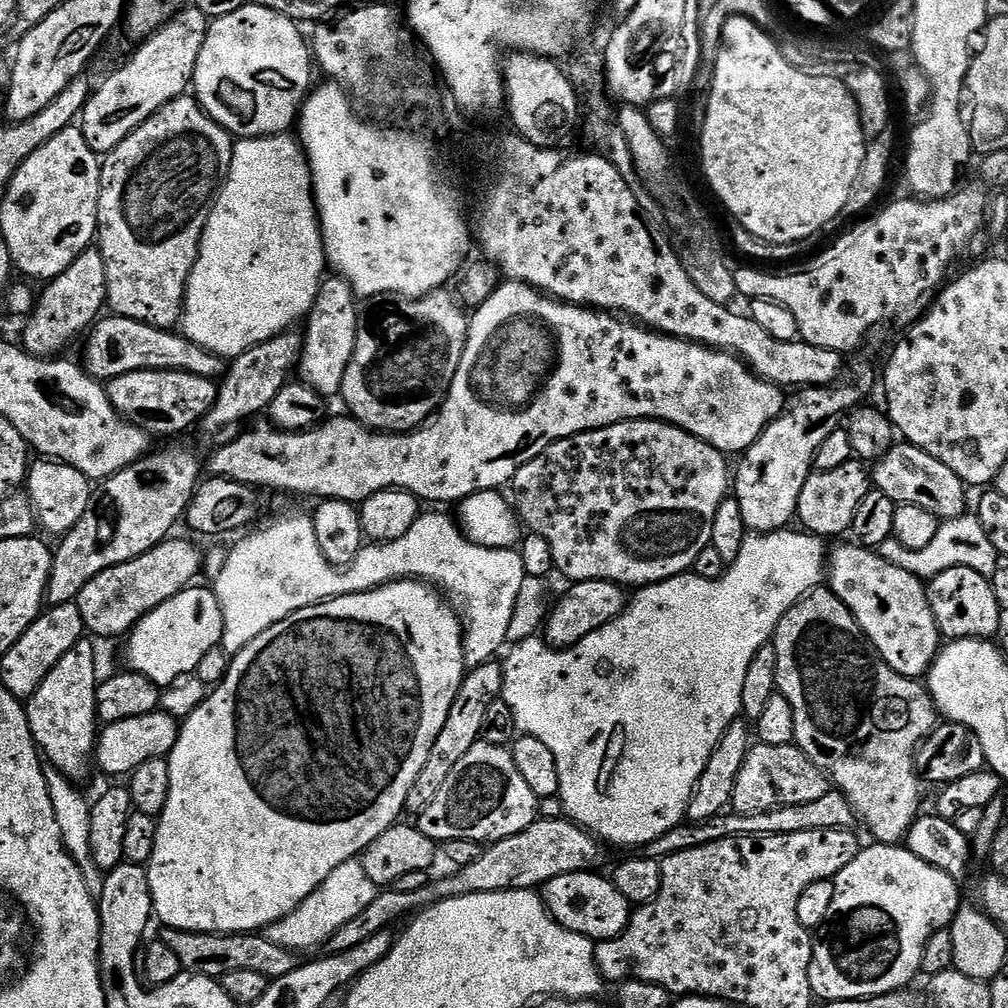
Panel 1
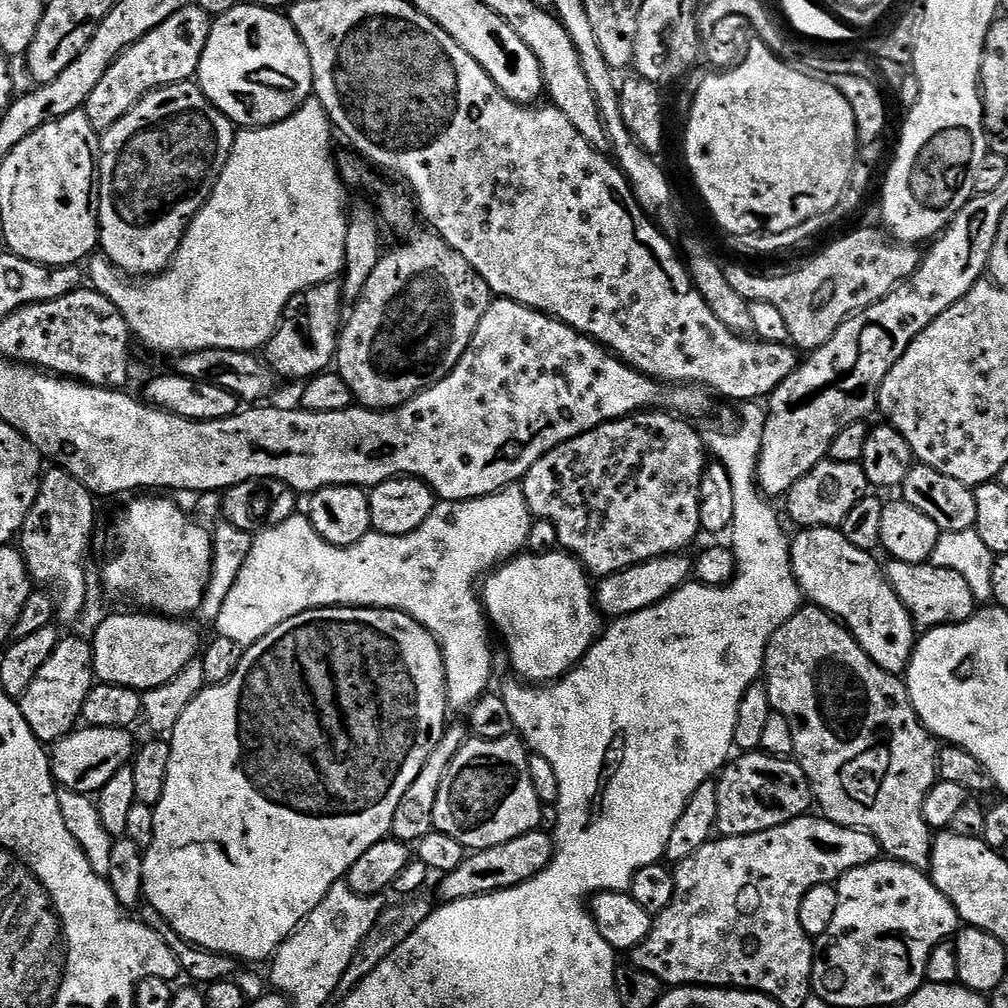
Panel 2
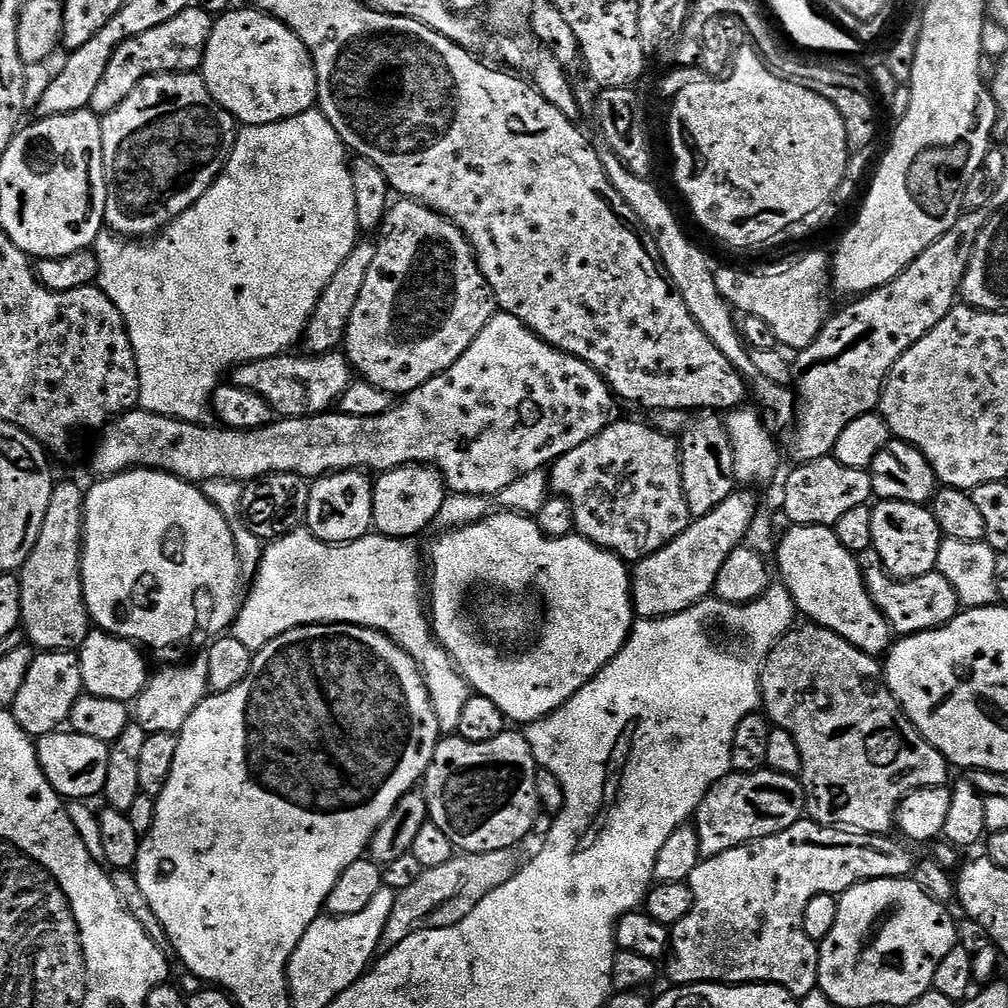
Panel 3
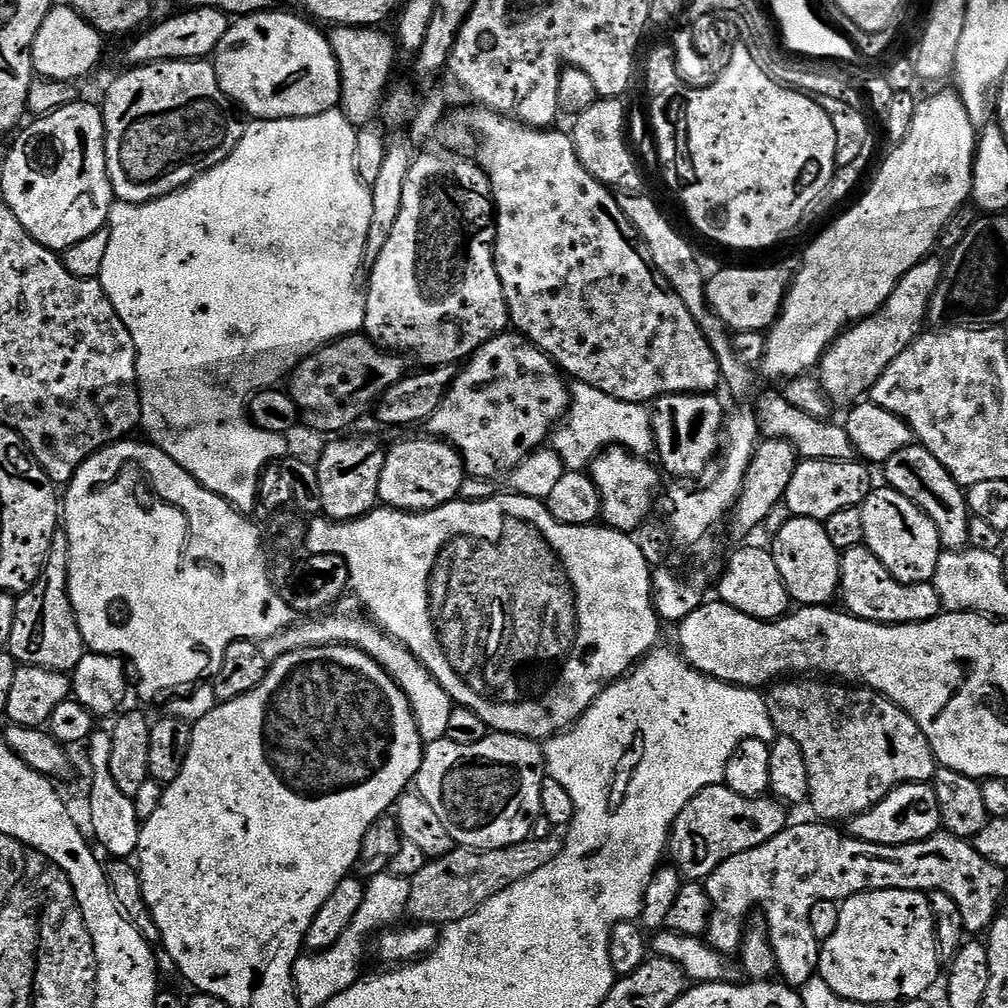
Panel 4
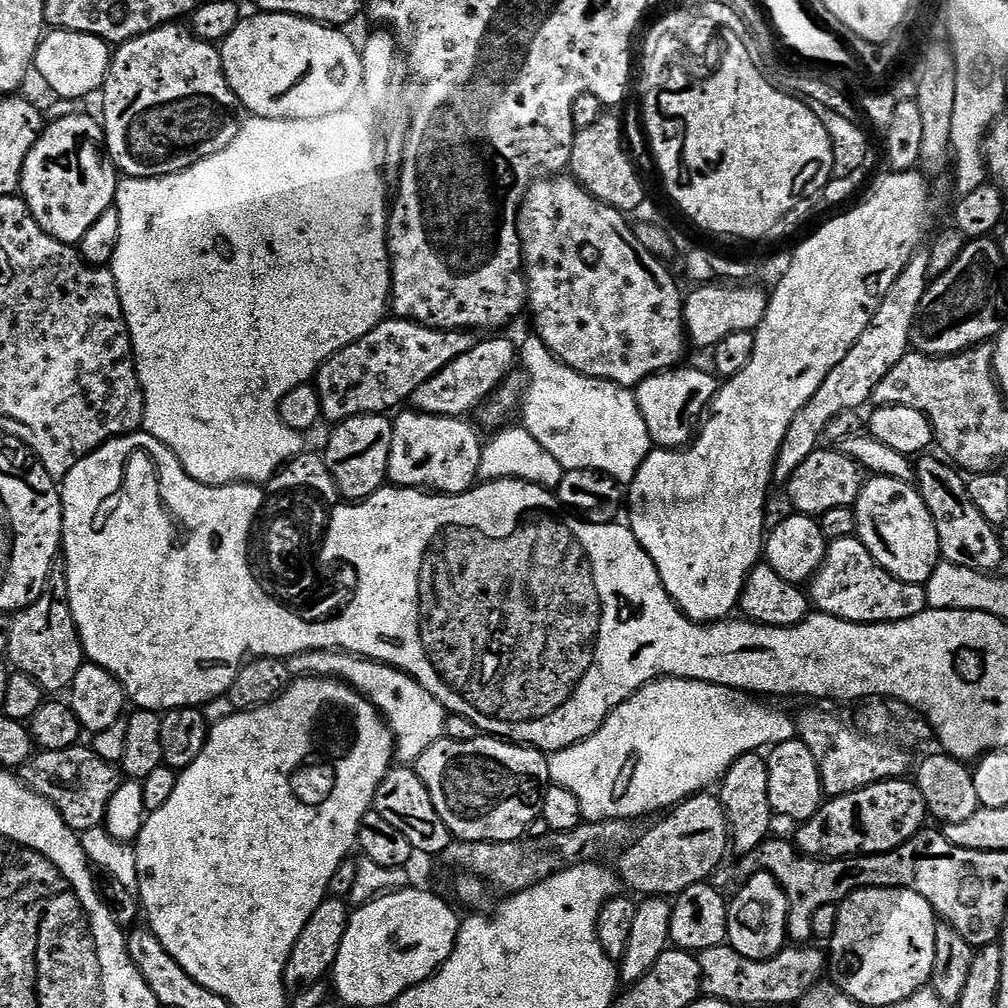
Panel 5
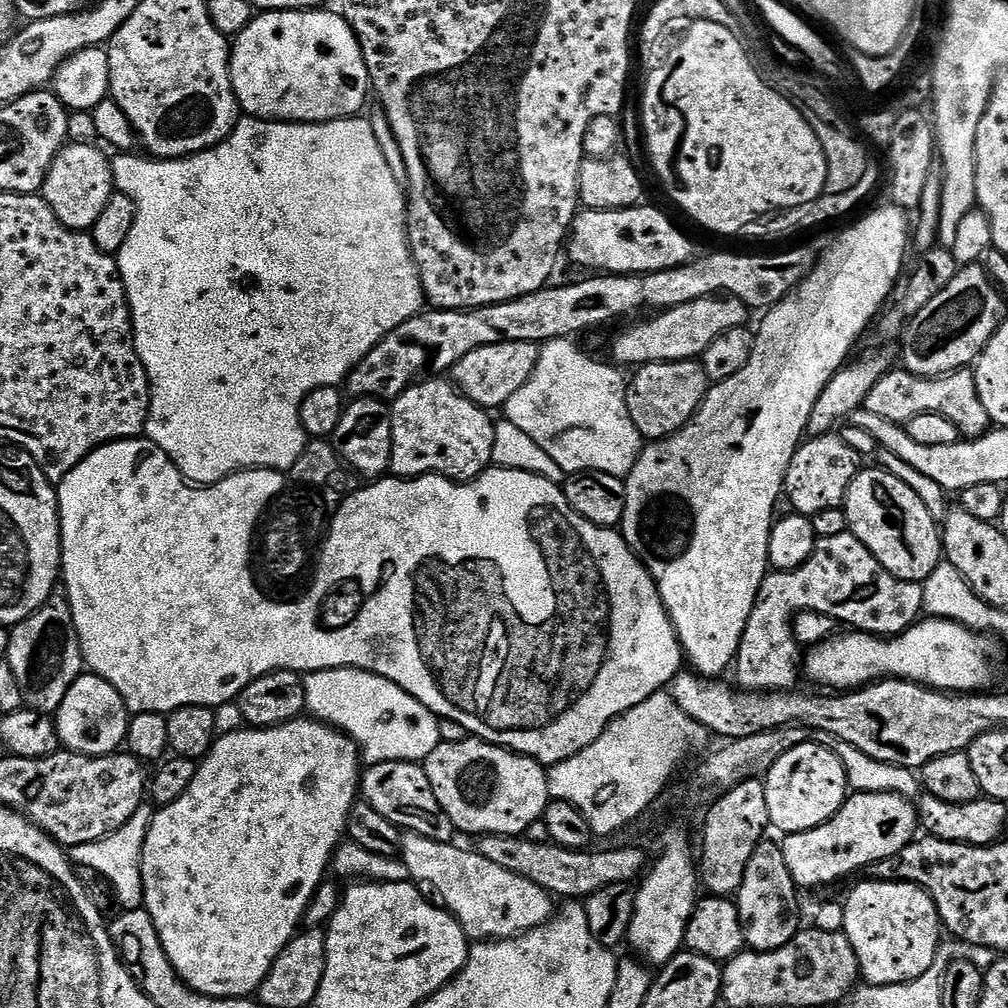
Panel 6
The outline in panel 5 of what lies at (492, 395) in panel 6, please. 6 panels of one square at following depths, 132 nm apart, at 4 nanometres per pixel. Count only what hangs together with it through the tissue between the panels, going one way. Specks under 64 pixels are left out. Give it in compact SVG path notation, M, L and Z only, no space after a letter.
M496 334L493 340L477 339L476 344L466 354L454 358L434 378L426 378L418 390L414 390L410 404L417 412L425 412L431 416L459 416L467 417L467 412L474 408L479 409L484 401L491 397L492 393L505 379L504 376L512 367L518 364L518 348L514 343L503 340L503 335Z

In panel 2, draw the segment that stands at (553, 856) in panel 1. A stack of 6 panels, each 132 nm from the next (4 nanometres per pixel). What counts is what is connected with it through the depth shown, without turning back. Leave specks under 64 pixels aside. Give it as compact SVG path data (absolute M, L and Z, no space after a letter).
M544 830L527 832L522 838L510 838L510 842L502 842L502 846L490 846L465 855L462 866L458 870L443 873L440 884L440 900L443 903L458 902L462 898L474 898L501 892L507 888L518 886L522 882L534 880L538 874L546 870L552 861L554 840Z

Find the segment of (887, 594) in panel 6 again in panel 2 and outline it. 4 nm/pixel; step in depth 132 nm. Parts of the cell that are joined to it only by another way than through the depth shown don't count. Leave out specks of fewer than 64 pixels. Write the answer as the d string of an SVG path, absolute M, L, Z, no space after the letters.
M889 559L886 564L886 575L890 586L912 615L917 629L941 628L944 624L961 624L969 620L977 611L978 601L975 592L970 590L970 582L954 570L942 570L931 562L915 564Z

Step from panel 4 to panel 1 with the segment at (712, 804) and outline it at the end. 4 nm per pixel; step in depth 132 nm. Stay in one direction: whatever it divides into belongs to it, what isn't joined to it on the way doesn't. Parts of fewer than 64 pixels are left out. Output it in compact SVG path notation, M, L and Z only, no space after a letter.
M759 742L753 743L746 754L746 762L742 762L742 770L738 770L738 778L734 782L731 807L737 813L765 812L771 808L796 806L802 802L814 802L814 798L822 798L826 790L824 771L815 764L795 743L786 746L770 746Z

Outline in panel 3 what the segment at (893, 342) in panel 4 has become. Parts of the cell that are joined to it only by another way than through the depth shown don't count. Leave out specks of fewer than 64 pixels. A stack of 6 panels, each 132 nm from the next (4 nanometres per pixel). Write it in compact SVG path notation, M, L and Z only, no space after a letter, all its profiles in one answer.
M978 208L968 210L961 214L898 278L886 282L881 288L876 288L873 292L867 293L863 298L856 298L853 304L848 304L840 313L829 315L824 321L824 328L814 338L810 346L799 349L797 360L794 360L798 375L794 380L794 391L798 411L792 436L792 456L796 462L807 462L809 460L823 460L831 457L836 450L838 437L842 435L842 430L854 422L854 418L865 416L868 412L876 412L880 403L880 394L884 390L884 382L888 378L888 371L950 310L957 307L960 287L966 274L966 266L970 266L970 254L974 250L974 242L978 242L978 234L986 226L990 215L988 208Z

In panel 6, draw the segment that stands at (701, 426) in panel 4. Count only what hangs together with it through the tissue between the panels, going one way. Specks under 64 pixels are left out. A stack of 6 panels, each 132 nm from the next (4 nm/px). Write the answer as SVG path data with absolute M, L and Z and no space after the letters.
M670 360L662 364L645 364L635 369L636 377L627 381L630 418L644 438L663 440L683 428L695 416L710 381L703 363L696 360Z

